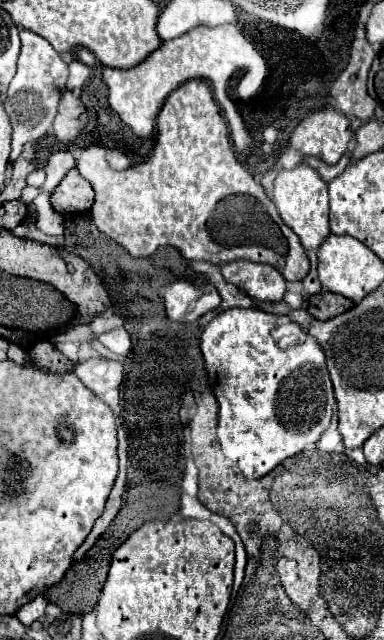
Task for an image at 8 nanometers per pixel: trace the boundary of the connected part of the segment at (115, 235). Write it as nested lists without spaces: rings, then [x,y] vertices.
[[[192,79],[192,81],[186,81],[182,87],[178,87],[176,91],[172,91],[172,95],[168,95],[166,101],[164,101],[164,105],[162,105],[162,111],[160,111],[160,115],[158,115],[156,129],[158,129],[158,139],[156,139],[154,155],[152,155],[146,163],[142,163],[142,165],[134,165],[134,167],[128,167],[128,169],[124,169],[124,171],[114,171],[114,169],[106,163],[106,159],[104,159],[104,147],[102,147],[102,145],[92,145],[92,147],[84,149],[82,155],[78,157],[78,171],[80,171],[80,175],[82,175],[86,181],[90,181],[92,187],[94,187],[94,191],[96,191],[96,201],[94,201],[94,205],[92,205],[92,221],[94,221],[94,225],[96,225],[106,237],[110,237],[112,241],[116,241],[118,245],[122,245],[122,247],[124,247],[130,255],[134,255],[134,257],[148,257],[148,255],[154,253],[154,249],[164,247],[164,245],[172,245],[172,247],[180,249],[180,253],[182,253],[186,259],[190,259],[190,261],[210,261],[210,263],[216,263],[216,265],[224,265],[224,263],[228,263],[228,261],[246,259],[246,261],[268,263],[268,265],[276,267],[276,269],[284,275],[286,281],[302,281],[302,279],[308,275],[308,271],[310,271],[310,261],[308,261],[308,257],[306,257],[306,251],[304,251],[298,235],[284,225],[284,221],[280,219],[274,203],[272,203],[272,201],[268,199],[268,195],[264,193],[262,185],[258,185],[258,183],[254,181],[254,177],[236,161],[234,151],[232,151],[232,141],[230,141],[230,137],[228,137],[228,135],[230,135],[228,123],[226,123],[226,119],[224,119],[224,115],[222,115],[222,111],[220,111],[220,107],[218,107],[218,103],[216,103],[214,97],[212,97],[212,91],[210,91],[208,83],[202,81],[202,79]]]

